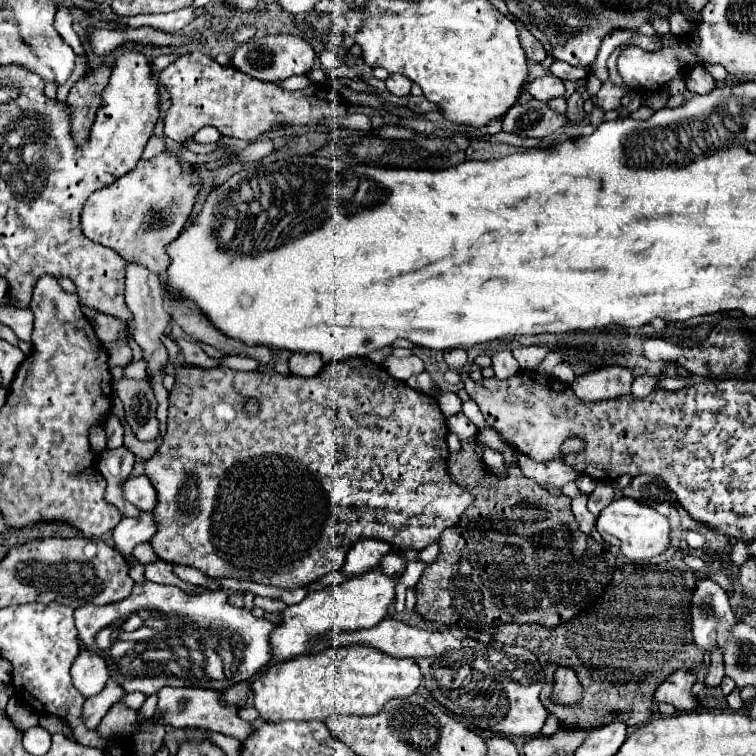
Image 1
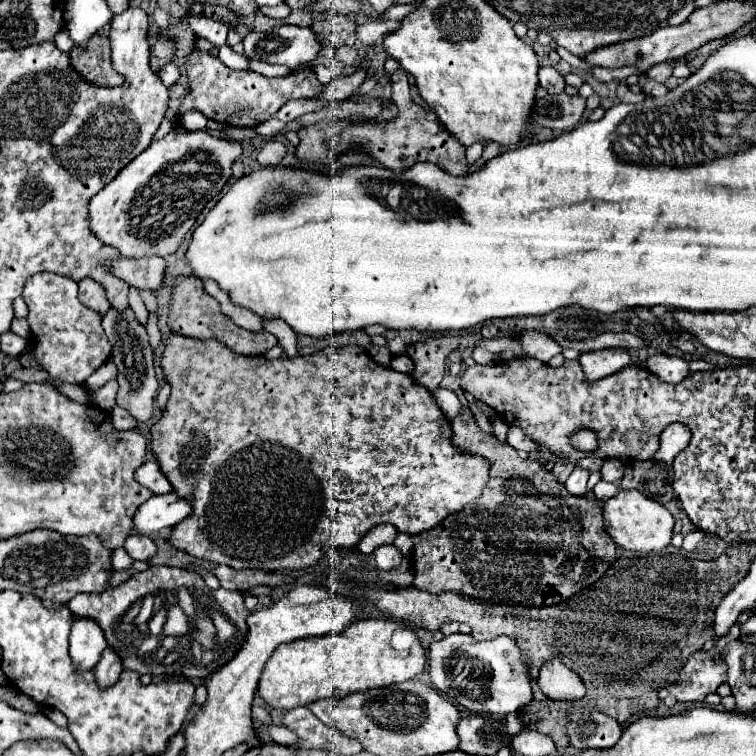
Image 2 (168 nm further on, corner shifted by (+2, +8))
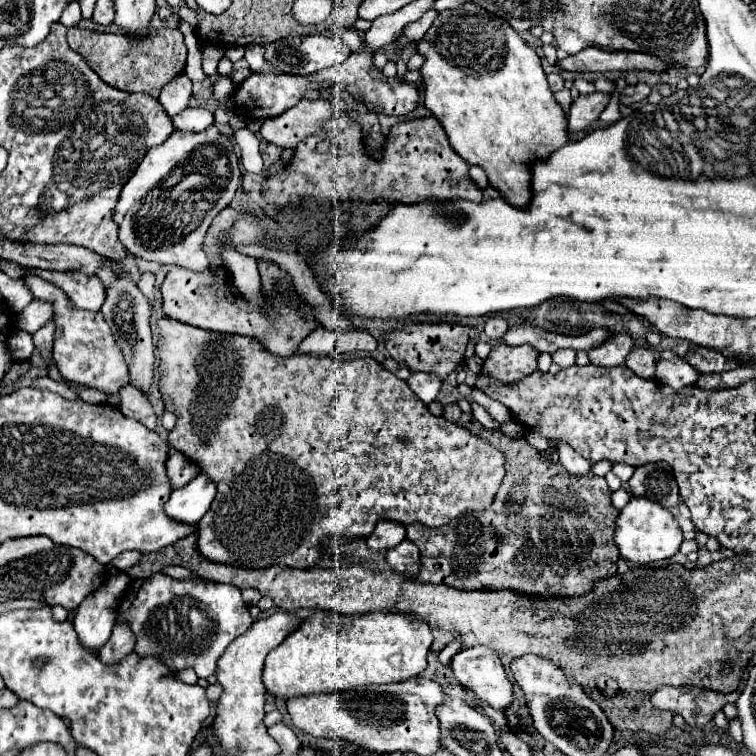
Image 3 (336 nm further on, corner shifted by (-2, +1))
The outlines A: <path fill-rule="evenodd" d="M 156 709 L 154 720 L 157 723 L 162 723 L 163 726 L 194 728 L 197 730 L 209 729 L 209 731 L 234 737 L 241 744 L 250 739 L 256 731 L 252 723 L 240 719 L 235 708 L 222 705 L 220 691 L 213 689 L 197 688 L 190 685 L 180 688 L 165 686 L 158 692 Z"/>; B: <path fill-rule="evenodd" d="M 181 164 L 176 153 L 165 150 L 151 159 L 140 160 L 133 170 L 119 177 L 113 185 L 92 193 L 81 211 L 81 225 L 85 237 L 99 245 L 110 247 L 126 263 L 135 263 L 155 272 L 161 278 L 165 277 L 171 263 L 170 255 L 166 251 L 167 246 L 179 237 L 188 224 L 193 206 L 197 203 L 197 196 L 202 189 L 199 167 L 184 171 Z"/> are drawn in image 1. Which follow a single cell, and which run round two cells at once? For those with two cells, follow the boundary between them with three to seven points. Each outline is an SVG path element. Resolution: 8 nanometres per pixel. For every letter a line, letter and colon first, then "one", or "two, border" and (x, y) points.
A: one
B: one

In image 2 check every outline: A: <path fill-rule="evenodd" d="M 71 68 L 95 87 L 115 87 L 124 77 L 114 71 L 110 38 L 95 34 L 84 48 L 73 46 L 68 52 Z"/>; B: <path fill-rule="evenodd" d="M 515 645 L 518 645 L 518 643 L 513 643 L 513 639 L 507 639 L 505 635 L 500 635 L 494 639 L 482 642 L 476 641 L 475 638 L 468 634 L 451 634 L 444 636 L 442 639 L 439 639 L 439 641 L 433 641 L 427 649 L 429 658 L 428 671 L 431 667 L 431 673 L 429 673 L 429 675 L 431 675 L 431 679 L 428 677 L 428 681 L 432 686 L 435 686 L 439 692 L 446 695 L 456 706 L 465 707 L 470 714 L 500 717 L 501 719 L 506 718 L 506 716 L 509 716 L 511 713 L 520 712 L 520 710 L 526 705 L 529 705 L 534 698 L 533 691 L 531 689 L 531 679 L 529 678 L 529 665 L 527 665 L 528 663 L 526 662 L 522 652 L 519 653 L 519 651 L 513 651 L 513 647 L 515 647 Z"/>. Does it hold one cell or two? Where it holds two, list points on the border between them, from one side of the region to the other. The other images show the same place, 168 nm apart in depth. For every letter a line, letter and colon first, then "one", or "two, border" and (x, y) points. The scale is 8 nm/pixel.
A: one
B: one

